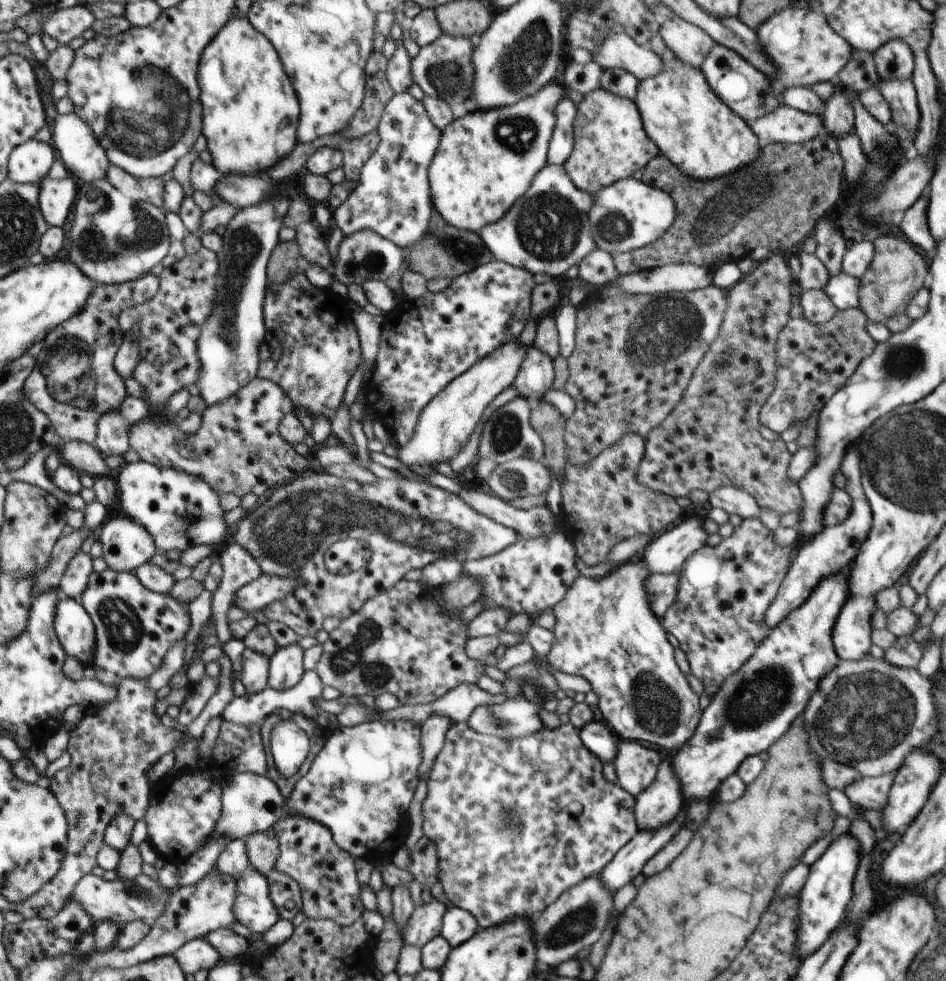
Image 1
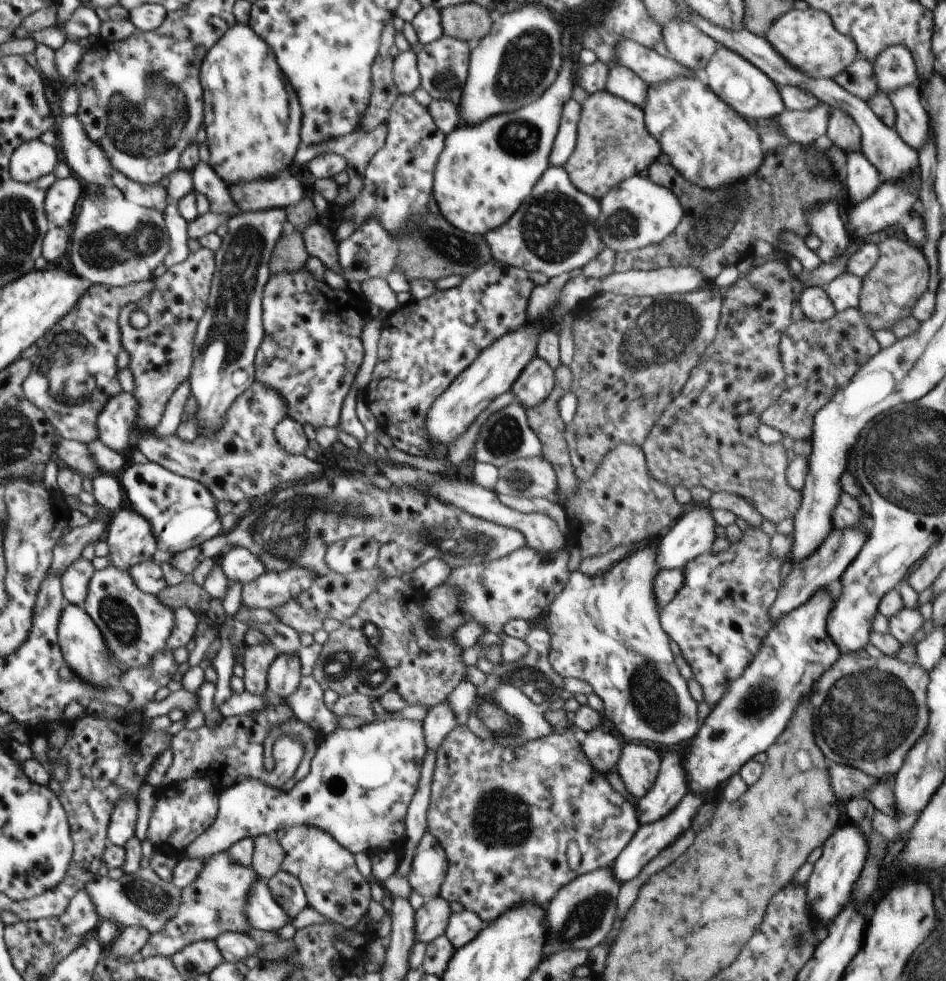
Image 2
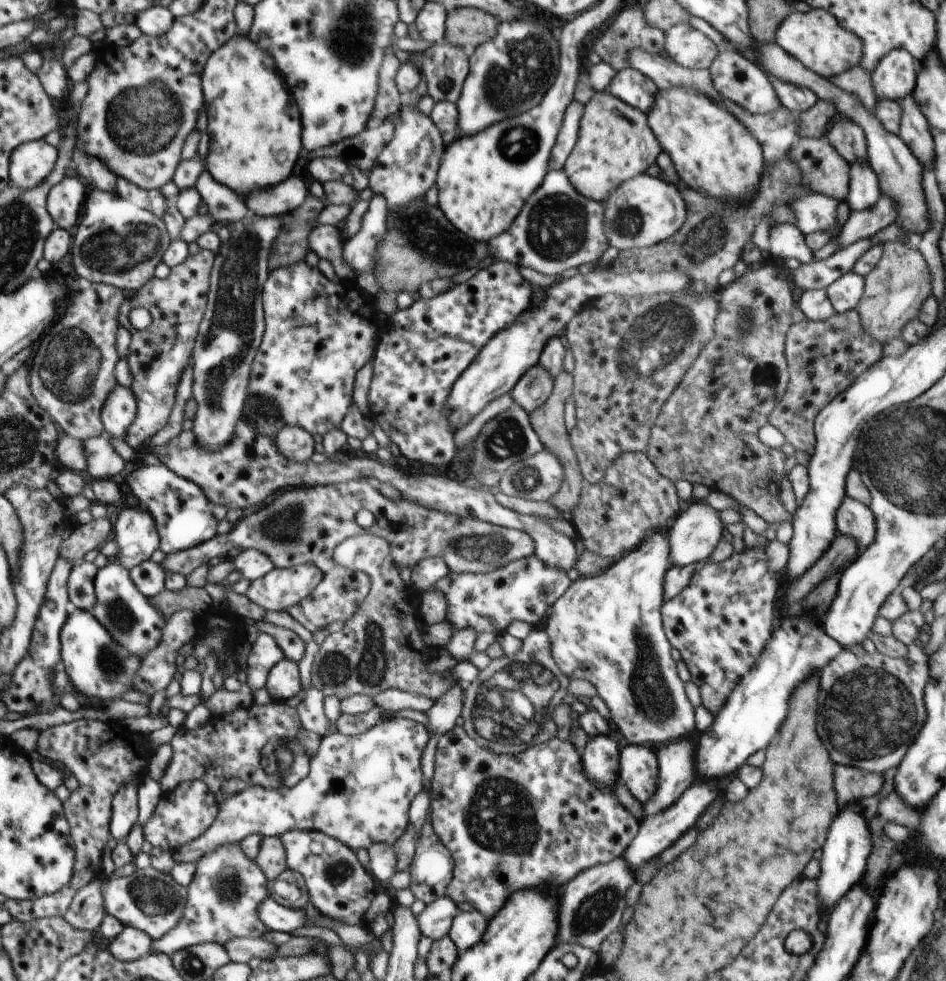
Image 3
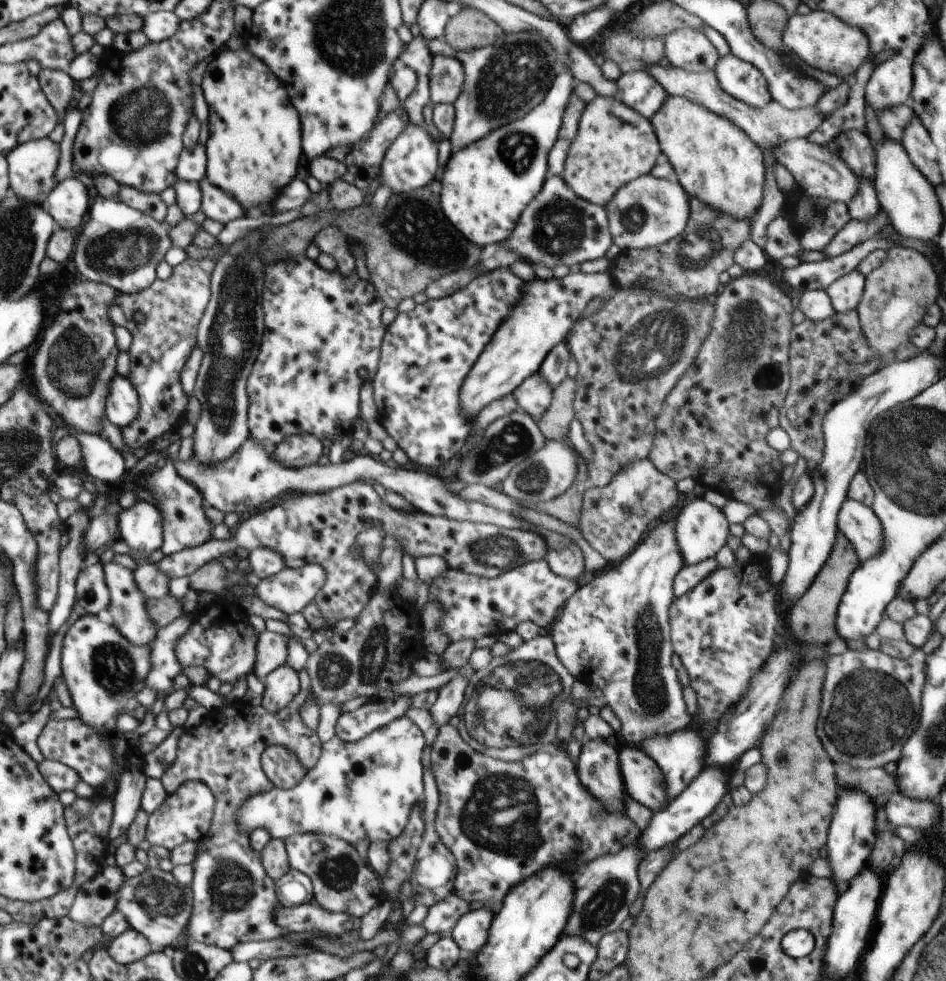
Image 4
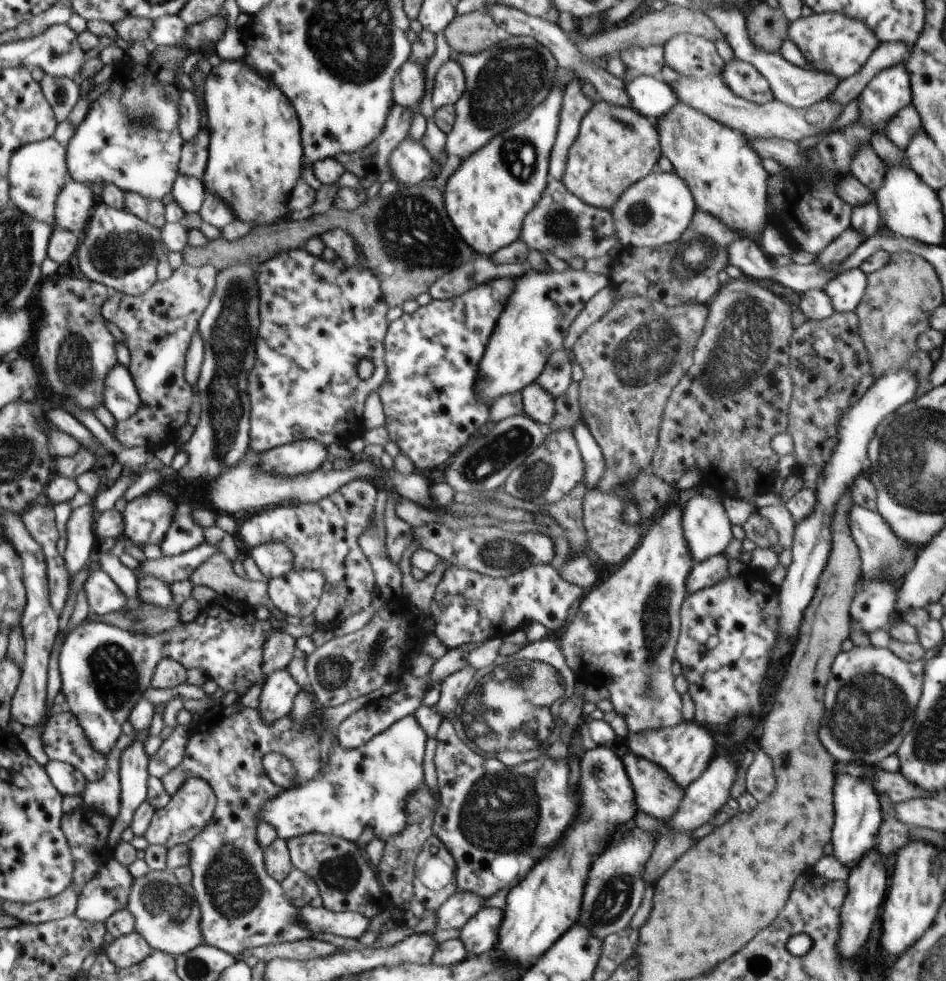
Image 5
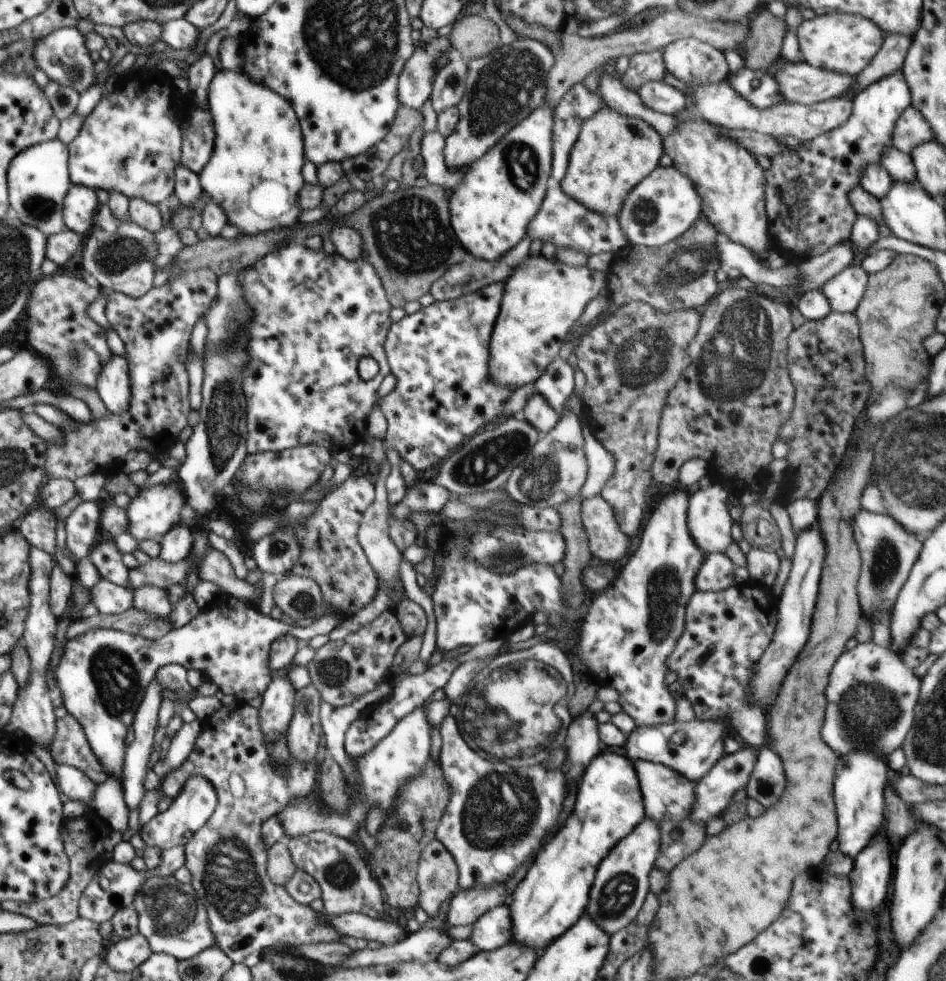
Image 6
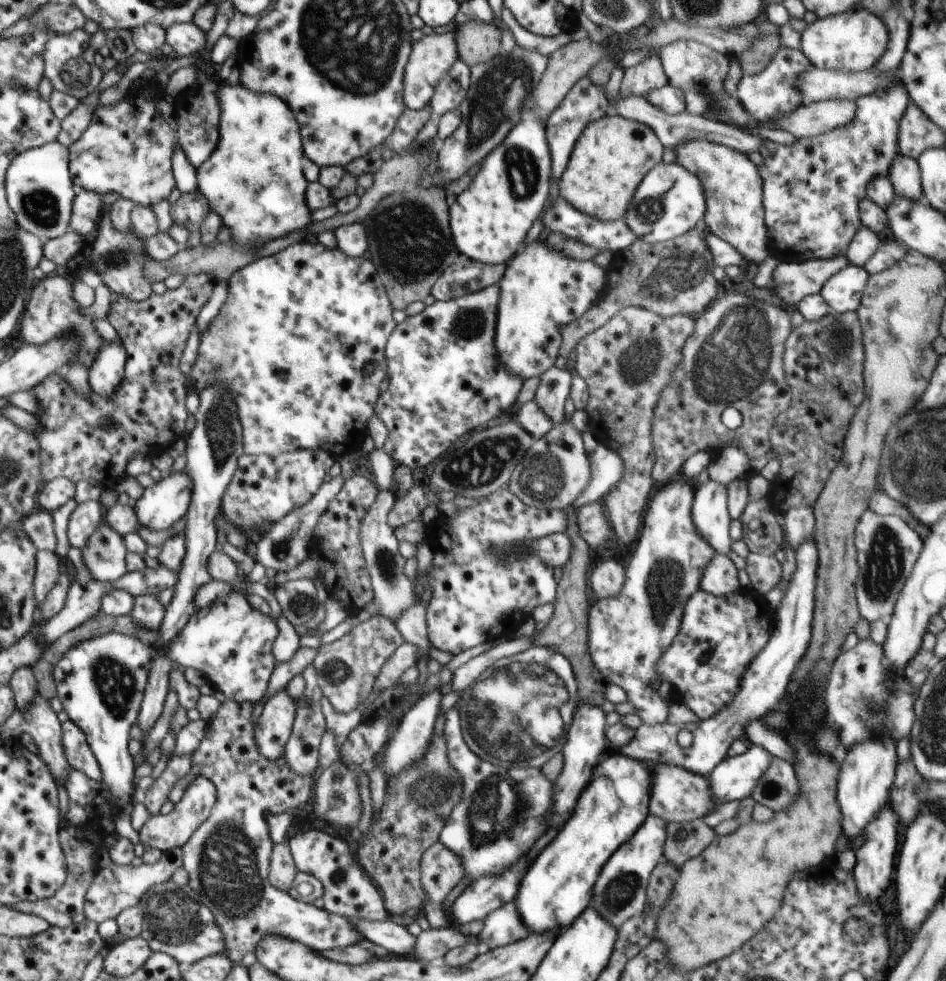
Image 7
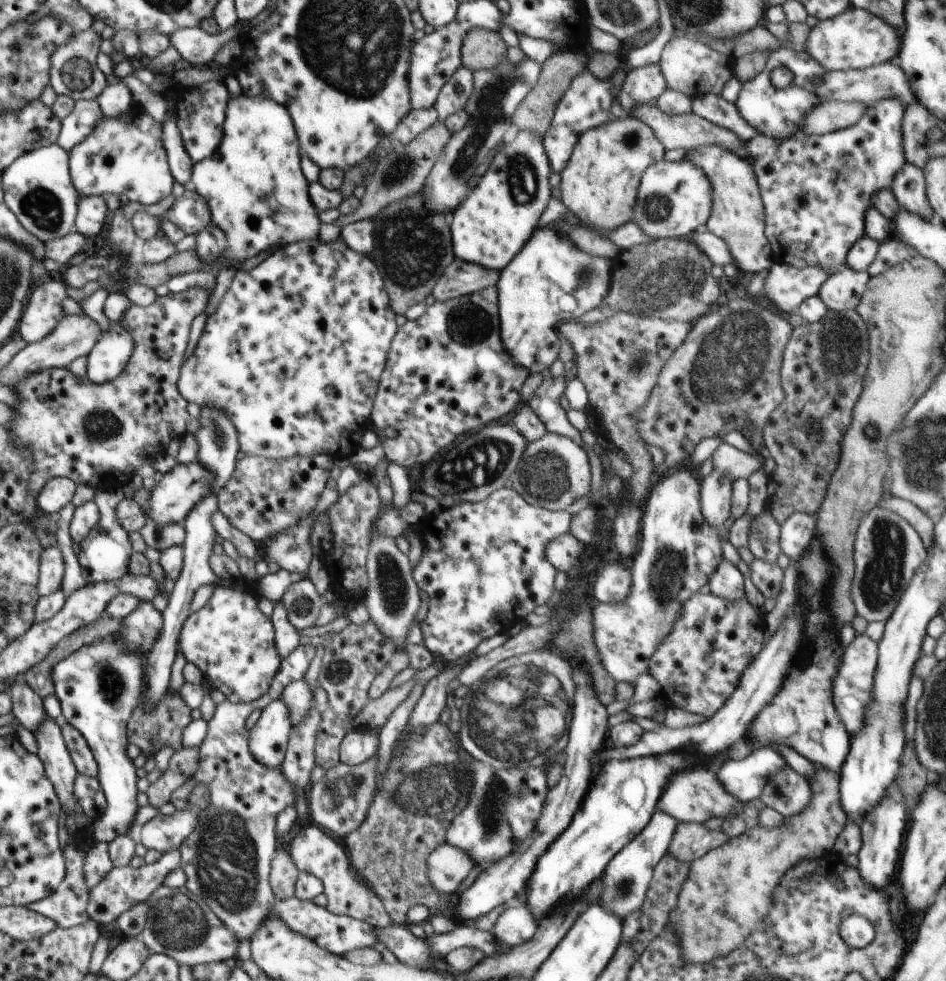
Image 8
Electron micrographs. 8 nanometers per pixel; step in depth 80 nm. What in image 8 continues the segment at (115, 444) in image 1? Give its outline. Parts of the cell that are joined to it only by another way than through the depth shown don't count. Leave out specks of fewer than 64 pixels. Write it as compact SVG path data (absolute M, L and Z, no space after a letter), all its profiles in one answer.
M112 323L87 356L87 377L97 384L114 380L128 364L135 340L120 323Z

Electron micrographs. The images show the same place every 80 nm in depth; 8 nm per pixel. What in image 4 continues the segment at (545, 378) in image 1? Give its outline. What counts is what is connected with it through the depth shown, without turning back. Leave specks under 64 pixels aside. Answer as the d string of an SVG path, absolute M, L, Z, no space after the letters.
M538 372L524 380L513 395L516 397L519 407L536 422L540 422L551 405L553 388Z

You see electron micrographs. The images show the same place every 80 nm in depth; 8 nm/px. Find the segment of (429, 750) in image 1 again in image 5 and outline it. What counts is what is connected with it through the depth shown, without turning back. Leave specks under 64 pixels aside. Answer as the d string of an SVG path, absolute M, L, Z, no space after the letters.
M468 664L464 668L453 672L448 678L441 682L438 689L441 697L436 704L436 708L443 714L443 718L452 717L458 702L468 690L470 680L476 674L476 669Z

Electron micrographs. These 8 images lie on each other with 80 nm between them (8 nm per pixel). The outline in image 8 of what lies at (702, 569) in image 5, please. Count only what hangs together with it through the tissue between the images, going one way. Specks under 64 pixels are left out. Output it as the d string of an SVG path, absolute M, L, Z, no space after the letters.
M724 558L705 589L726 600L737 601L746 598L742 573L734 563Z

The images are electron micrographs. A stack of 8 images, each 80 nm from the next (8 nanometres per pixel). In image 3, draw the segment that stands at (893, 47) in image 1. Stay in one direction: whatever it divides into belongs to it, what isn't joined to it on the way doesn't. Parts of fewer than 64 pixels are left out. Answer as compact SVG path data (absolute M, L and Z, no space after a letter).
M892 49L871 72L871 83L876 98L901 101L913 94L918 66L906 49Z

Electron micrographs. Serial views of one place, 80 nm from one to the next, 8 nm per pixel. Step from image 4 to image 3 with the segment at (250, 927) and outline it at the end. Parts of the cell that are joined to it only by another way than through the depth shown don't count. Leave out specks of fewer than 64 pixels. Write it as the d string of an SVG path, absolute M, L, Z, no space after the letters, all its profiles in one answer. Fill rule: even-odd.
M284 703L252 704L240 707L234 712L212 714L201 727L177 729L170 742L173 748L172 760L159 780L161 789L164 792L171 791L180 783L201 780L209 786L220 808L226 799L245 788L261 786L270 790L282 785L278 775L266 771L261 766L261 750L267 742L277 740L285 744L296 743L311 760L317 753L321 739L315 732L310 732L302 726L296 707ZM228 843L217 848L215 856L211 852L202 855L194 864L196 870L188 887L188 899L183 908L180 922L157 941L153 941L151 952L166 953L169 957L179 950L202 943L218 943L225 945L235 938L258 938L270 931L259 919L258 907L270 896L270 881L260 870L257 862L249 859L240 843Z

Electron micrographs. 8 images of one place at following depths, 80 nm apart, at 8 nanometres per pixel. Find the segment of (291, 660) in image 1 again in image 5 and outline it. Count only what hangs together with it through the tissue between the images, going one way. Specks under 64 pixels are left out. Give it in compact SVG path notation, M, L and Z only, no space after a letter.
M282 669L266 676L259 697L260 716L267 725L288 717L293 709L295 696L301 691L301 686Z

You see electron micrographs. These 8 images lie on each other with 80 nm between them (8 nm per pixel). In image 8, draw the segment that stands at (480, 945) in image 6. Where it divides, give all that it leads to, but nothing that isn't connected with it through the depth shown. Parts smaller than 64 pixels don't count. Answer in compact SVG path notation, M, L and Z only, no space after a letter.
M526 904L507 908L494 923L492 928L495 939L511 947L529 941L538 930L539 922Z

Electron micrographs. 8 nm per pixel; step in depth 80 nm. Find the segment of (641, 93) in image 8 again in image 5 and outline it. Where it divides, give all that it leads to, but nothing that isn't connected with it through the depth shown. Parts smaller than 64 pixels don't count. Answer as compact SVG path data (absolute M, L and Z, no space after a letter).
M658 45L648 48L630 47L618 55L625 64L625 73L622 78L625 83L629 83L640 75L659 77L665 65L663 47Z

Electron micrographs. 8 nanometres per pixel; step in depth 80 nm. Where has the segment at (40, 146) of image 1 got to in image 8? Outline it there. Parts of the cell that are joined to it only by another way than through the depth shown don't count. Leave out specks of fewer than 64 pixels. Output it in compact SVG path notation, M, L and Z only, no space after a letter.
M57 143L30 151L14 160L2 173L2 188L6 206L17 216L22 226L42 242L62 238L74 230L80 194L69 173L69 152Z

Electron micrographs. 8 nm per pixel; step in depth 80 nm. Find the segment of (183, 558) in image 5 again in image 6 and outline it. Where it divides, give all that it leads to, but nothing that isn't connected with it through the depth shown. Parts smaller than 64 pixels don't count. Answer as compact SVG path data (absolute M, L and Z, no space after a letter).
M158 556L151 562L129 569L128 589L135 591L143 586L153 586L166 591L171 586L184 585L190 565L189 556L176 564L164 562Z

